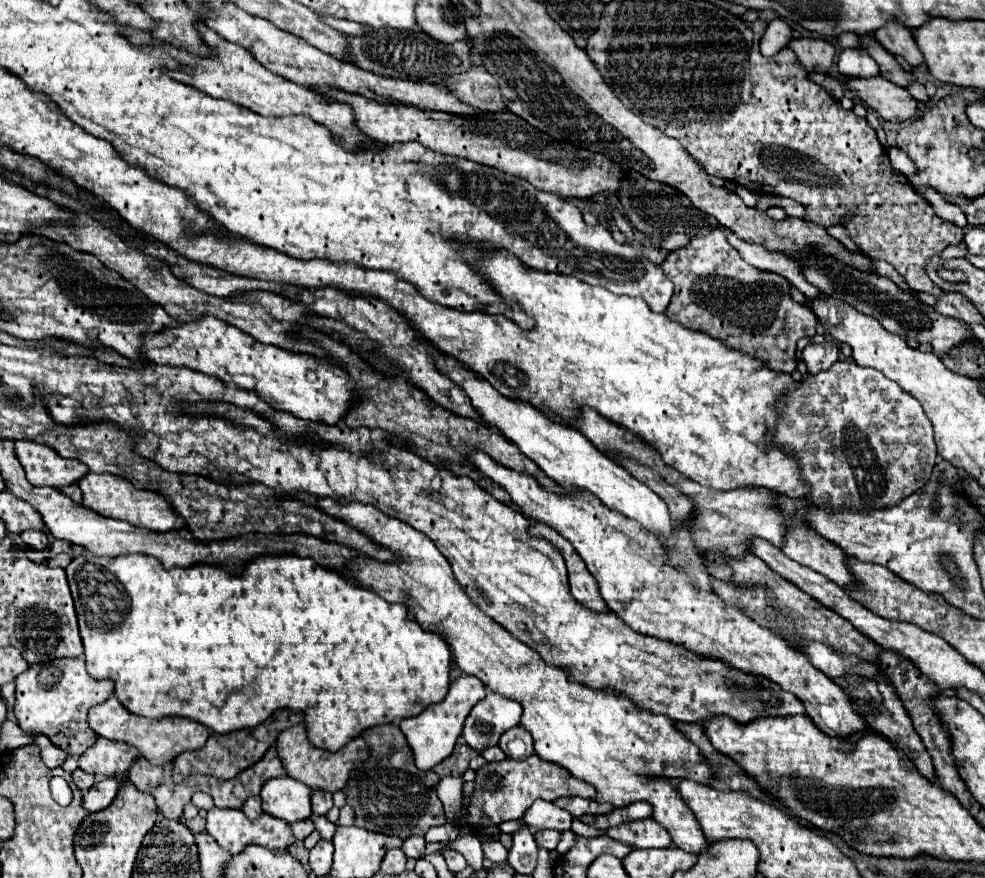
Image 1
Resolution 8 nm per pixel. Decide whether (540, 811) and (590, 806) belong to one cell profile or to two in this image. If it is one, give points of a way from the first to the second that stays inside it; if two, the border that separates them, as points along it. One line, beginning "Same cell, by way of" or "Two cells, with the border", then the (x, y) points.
Two cells, with the border (553, 802), (555, 806), (558, 806), (559, 808), (562, 808), (563, 810), (570, 812), (574, 816), (574, 819)

